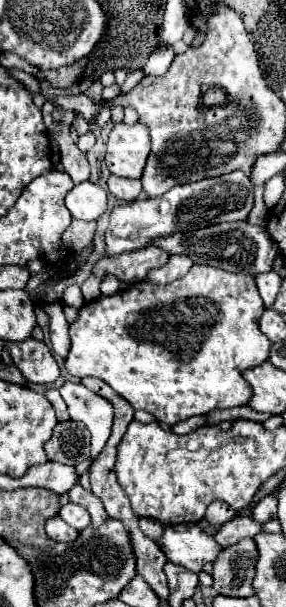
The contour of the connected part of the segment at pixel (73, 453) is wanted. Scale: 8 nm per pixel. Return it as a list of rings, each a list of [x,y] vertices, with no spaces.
[[[76,420],[58,422],[52,438],[46,442],[48,460],[60,464],[80,464],[90,456],[90,432]]]

